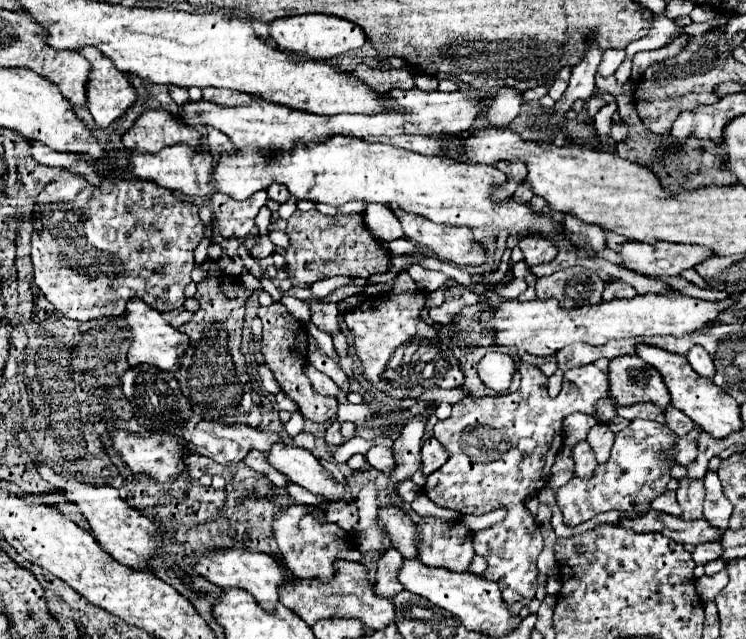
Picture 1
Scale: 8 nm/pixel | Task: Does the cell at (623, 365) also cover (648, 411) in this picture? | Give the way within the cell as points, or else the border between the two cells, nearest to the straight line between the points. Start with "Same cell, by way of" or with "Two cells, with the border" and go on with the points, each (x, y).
Two cells, with the border (614, 400), (618, 404), (620, 404), (620, 406), (629, 406), (637, 403), (651, 402), (652, 404), (658, 406), (658, 408), (665, 409)

